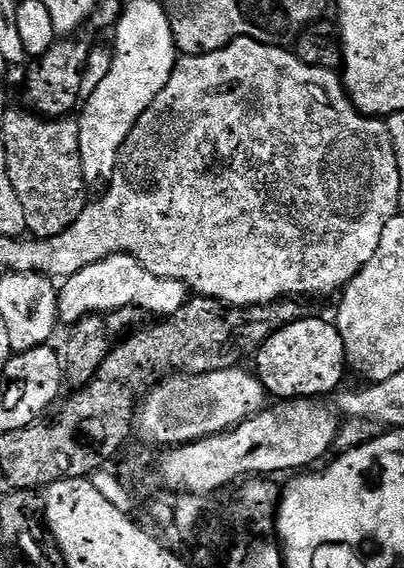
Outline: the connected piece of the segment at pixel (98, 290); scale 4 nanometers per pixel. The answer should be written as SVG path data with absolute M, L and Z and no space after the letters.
M111 254L106 260L90 264L82 268L82 272L63 279L58 290L58 318L61 323L71 324L89 318L91 314L106 316L111 310L127 306L137 306L152 316L167 316L178 312L189 297L190 291L184 283L146 272L142 263L129 254Z

